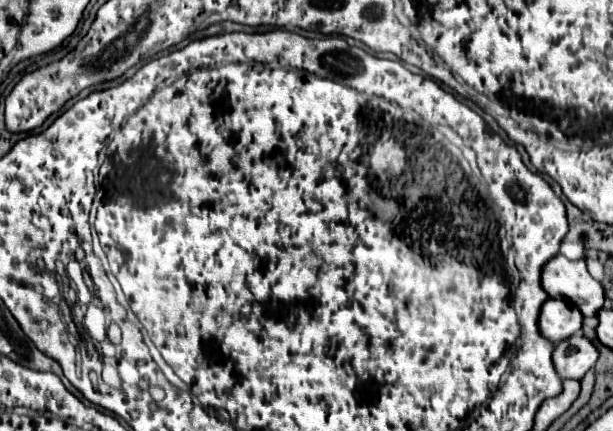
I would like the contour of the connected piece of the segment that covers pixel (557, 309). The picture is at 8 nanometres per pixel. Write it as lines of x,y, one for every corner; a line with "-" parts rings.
546,299
540,307
538,329
552,343
560,343
574,335
582,325
580,311
564,299

